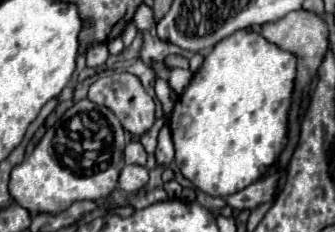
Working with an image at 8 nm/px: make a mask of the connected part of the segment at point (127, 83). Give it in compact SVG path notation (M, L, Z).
M112 73L112 75L98 77L88 89L88 99L98 103L98 105L106 105L108 109L112 109L114 115L120 119L122 127L126 131L130 131L132 135L146 133L154 123L154 101L146 93L146 89L142 87L140 79L132 73Z

